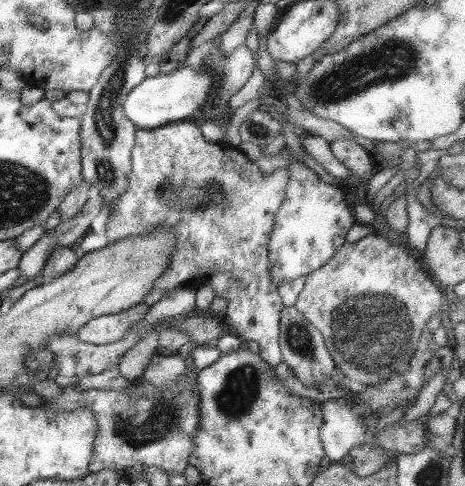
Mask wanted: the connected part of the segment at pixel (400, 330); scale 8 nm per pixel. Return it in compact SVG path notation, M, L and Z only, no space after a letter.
M370 232L357 242L344 242L324 265L309 272L293 307L323 337L335 368L350 380L363 385L375 385L378 381L391 377L394 372L404 370L410 357L420 347L422 328L432 316L439 317L442 311L449 313L449 302L442 295L419 257L410 252L405 244L391 243Z

